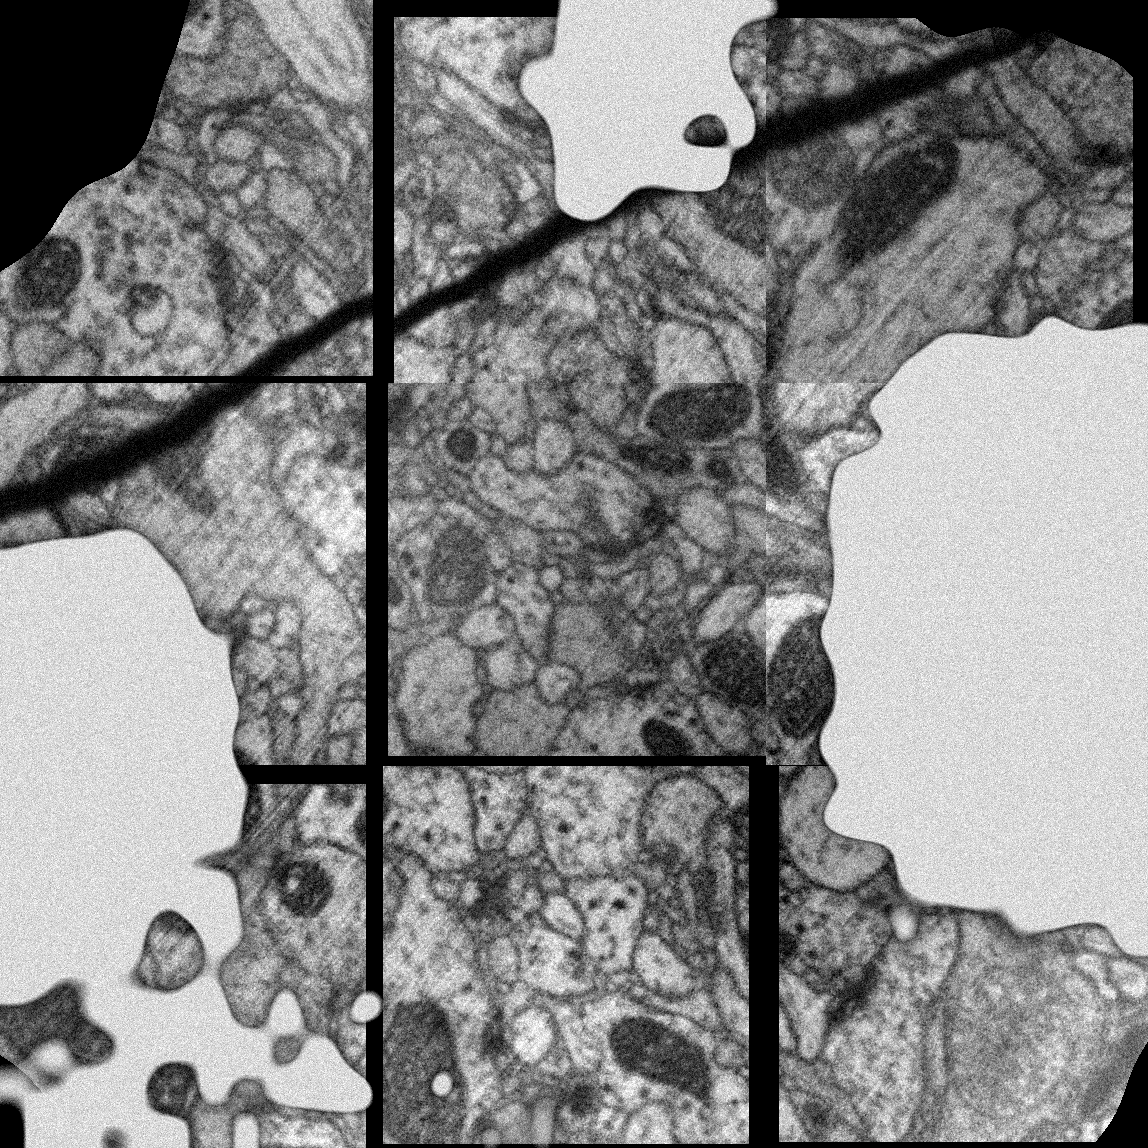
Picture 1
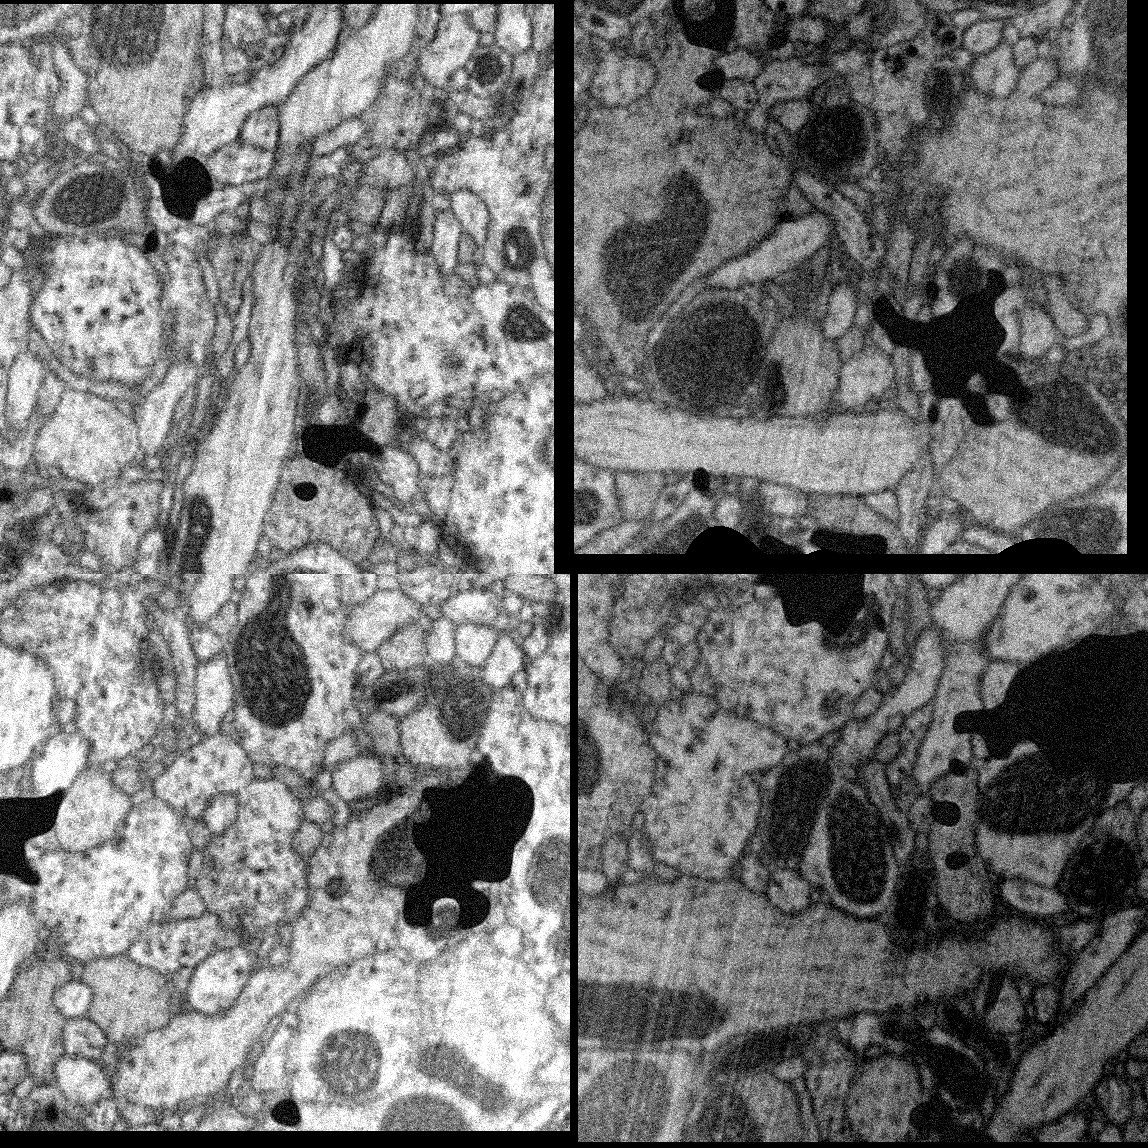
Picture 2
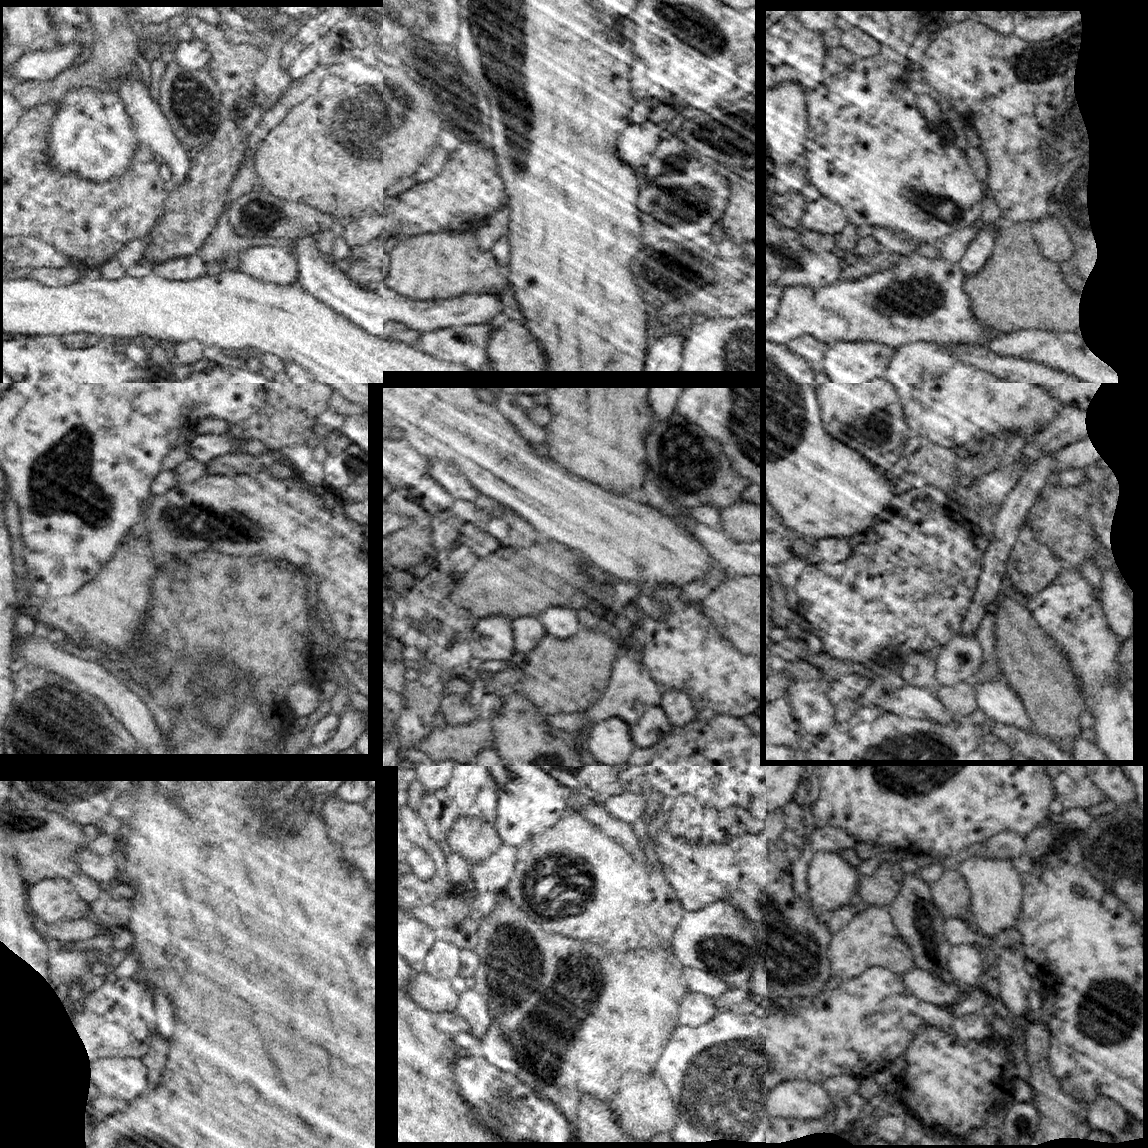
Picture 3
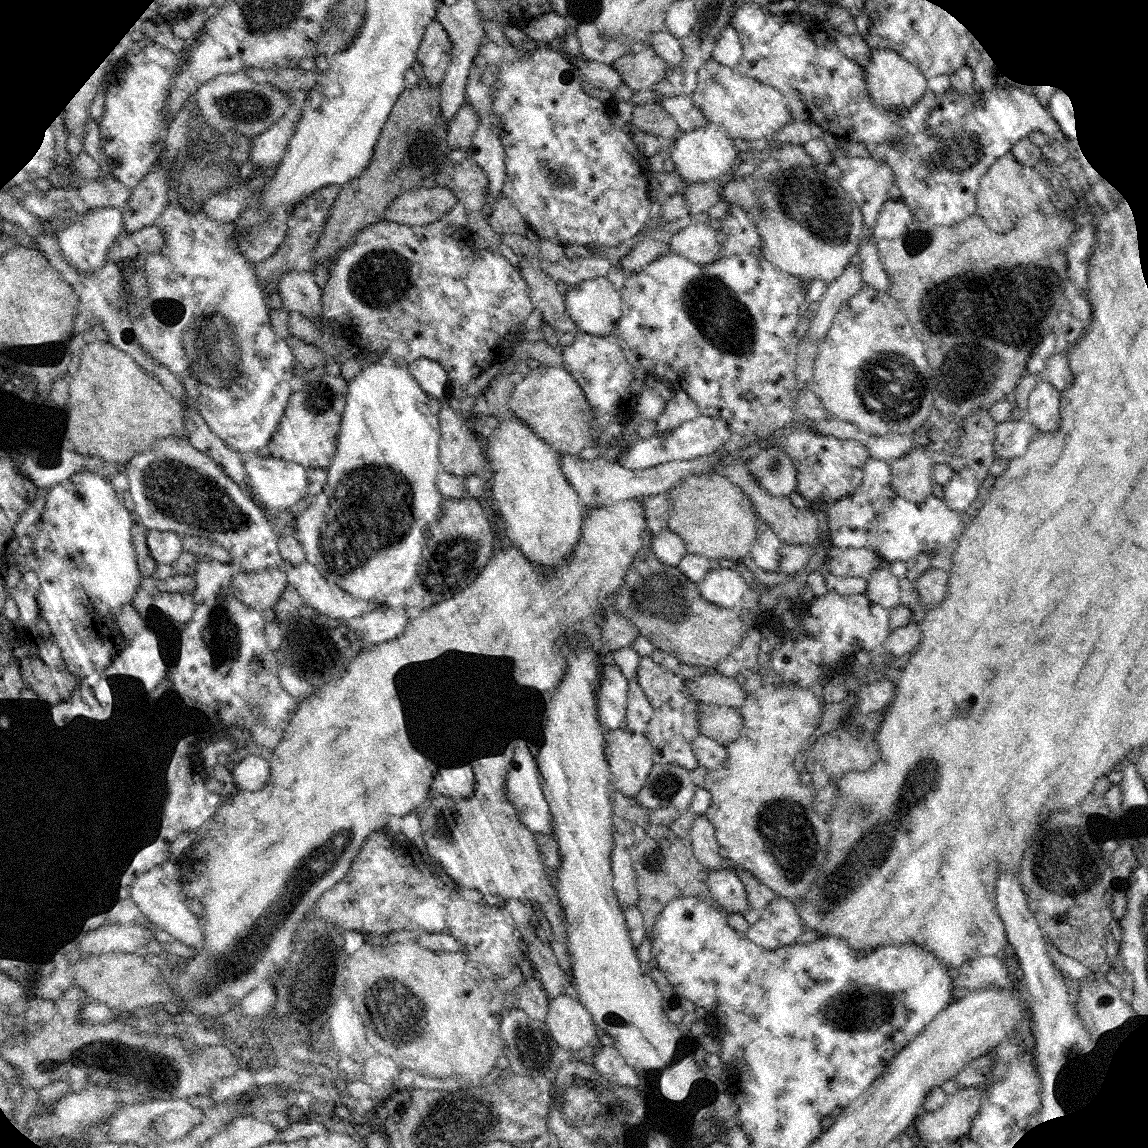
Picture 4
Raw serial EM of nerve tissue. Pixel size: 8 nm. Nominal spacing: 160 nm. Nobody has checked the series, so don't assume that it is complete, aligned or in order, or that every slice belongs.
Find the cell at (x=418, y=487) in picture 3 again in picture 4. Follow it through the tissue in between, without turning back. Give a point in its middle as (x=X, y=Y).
(x=639, y=714)

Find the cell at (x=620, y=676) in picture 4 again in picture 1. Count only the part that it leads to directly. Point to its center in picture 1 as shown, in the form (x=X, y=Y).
(x=553, y=446)

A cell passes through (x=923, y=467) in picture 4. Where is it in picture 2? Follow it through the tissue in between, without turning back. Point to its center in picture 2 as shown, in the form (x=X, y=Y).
(x=835, y=2)

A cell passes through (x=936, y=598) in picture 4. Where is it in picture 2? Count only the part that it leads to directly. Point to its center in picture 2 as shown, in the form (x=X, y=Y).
(x=794, y=114)

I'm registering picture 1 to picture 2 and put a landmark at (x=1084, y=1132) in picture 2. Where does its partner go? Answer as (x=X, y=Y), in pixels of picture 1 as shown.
(x=534, y=486)

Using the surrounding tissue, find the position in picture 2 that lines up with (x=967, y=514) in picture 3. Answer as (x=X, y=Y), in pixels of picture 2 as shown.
(x=33, y=589)

